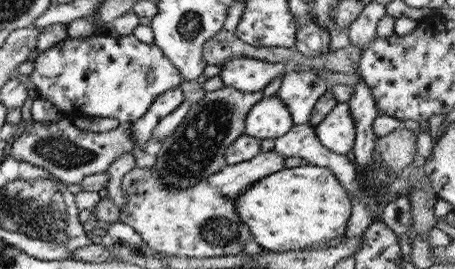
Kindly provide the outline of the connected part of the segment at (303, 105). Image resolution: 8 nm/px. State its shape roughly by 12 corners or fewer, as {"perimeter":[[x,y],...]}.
{"perimeter":[[289,69],[275,94],[294,124],[308,125],[327,86],[316,72]]}

